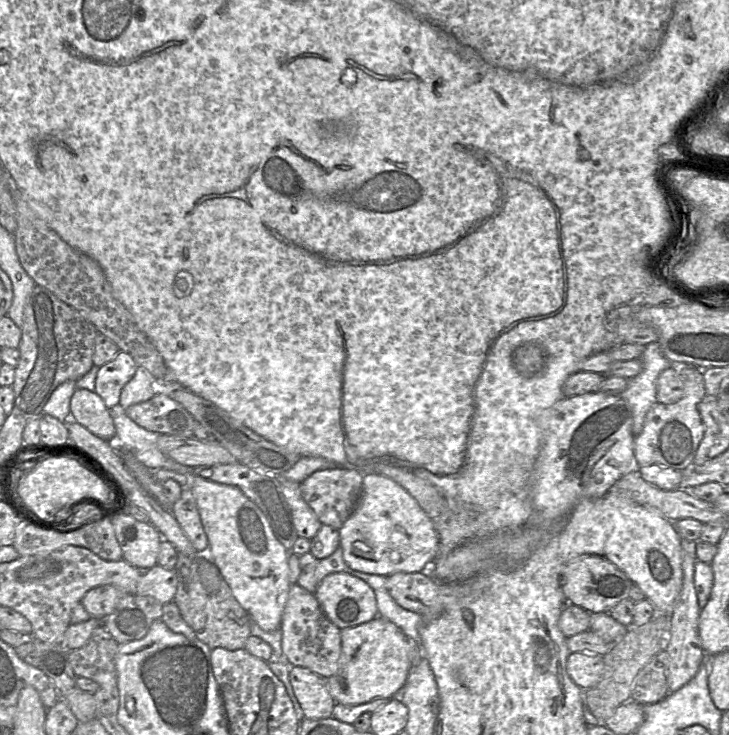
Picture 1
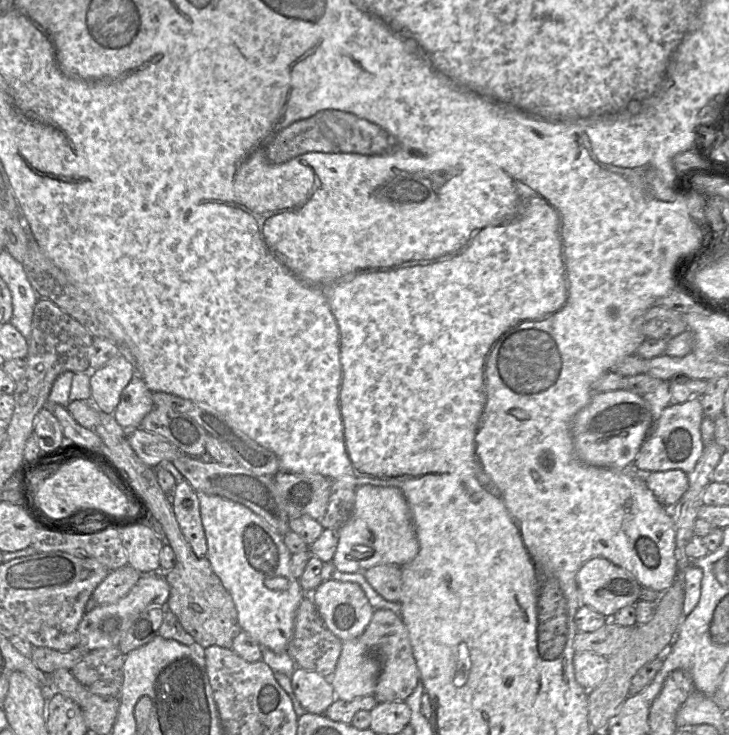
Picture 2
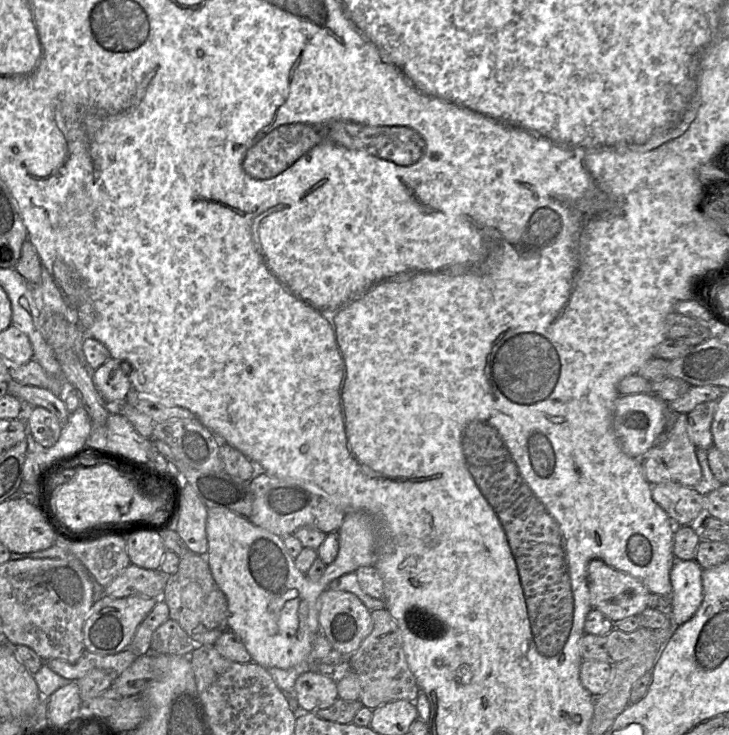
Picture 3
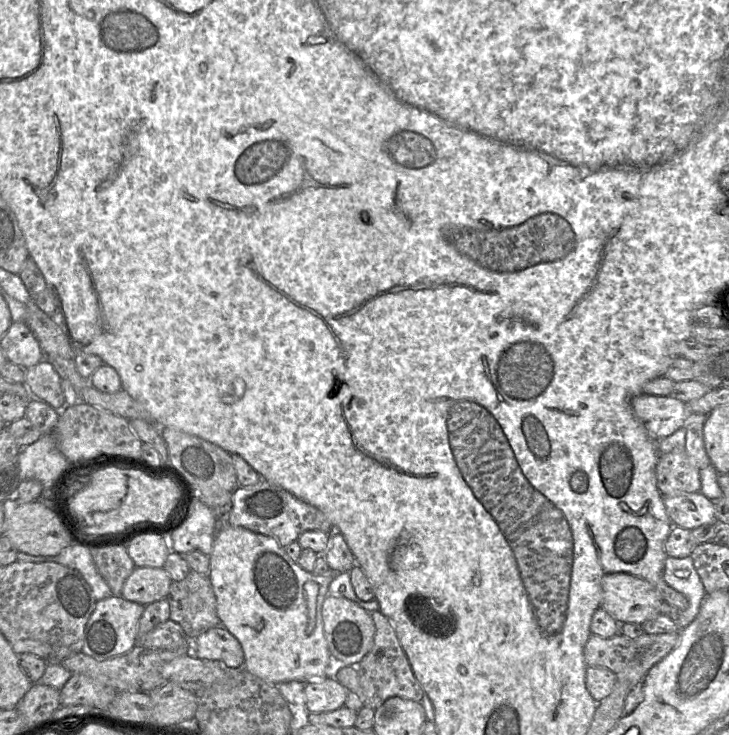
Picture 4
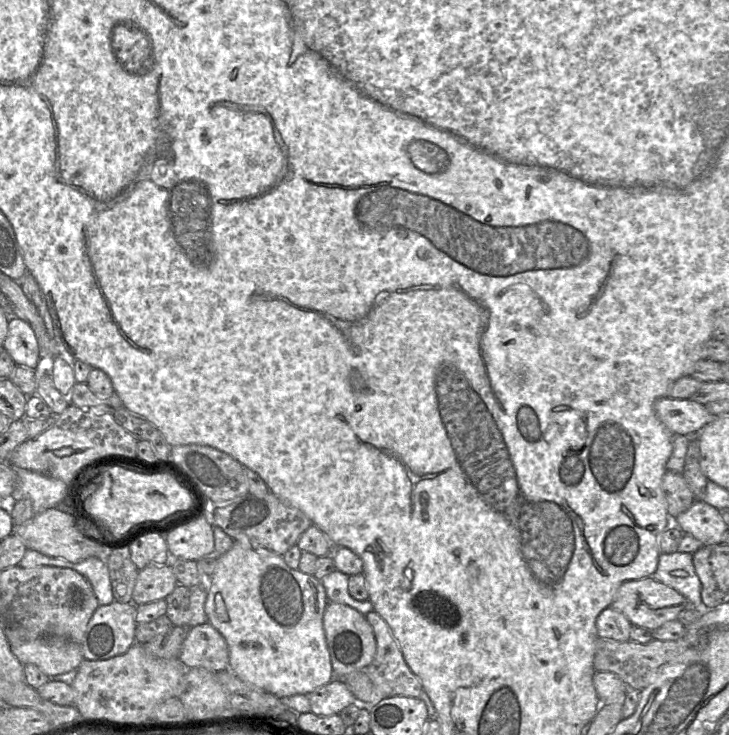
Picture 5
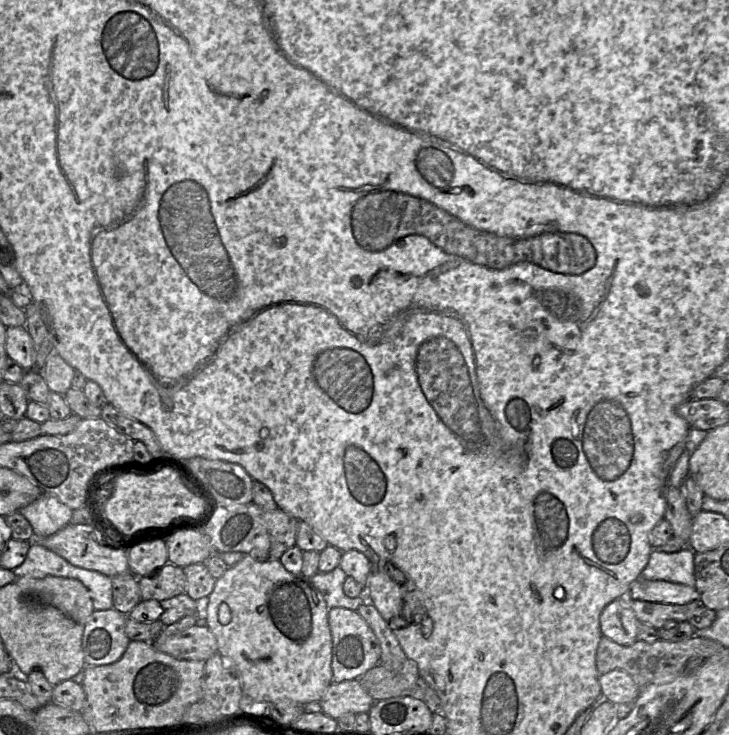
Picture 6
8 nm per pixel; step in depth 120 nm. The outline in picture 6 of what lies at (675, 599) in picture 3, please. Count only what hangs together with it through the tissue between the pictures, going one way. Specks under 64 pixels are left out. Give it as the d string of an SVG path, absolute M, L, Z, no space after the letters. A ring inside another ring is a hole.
M688 546L678 552L667 553L654 549L640 577L695 586L694 555Z

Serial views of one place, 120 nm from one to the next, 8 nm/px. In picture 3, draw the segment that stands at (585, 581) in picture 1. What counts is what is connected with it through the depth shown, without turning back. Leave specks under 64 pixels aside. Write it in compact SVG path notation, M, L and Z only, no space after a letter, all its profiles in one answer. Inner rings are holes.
M592 559L587 566L591 608L594 607L613 623L628 616L639 615L648 607L650 591L636 578L607 565L601 559Z

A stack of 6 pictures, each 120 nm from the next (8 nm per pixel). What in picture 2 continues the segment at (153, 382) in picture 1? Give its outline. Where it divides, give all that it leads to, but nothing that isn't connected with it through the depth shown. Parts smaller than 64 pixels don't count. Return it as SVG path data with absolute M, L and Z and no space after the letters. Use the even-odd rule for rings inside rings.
M136 374L122 391L113 414L117 423L125 430L139 428L143 418L154 408L152 394L141 376Z

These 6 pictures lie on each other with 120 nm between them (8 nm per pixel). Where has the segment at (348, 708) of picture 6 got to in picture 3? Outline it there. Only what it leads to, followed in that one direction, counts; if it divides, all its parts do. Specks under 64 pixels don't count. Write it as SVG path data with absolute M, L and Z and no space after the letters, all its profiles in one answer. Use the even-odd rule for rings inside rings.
M309 670L296 679L294 694L299 706L309 712L328 708L338 698L337 684L331 675Z

